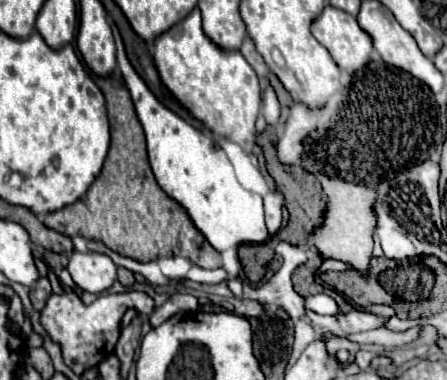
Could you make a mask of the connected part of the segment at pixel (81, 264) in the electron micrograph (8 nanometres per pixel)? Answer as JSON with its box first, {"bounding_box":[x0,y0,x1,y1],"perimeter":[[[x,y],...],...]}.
{"bounding_box":[68,251,118,293],"perimeter":[[[74,251],[68,263],[68,271],[74,283],[88,293],[108,291],[116,281],[116,269],[118,267],[112,263],[112,259],[100,253],[84,255],[80,251]]]}

